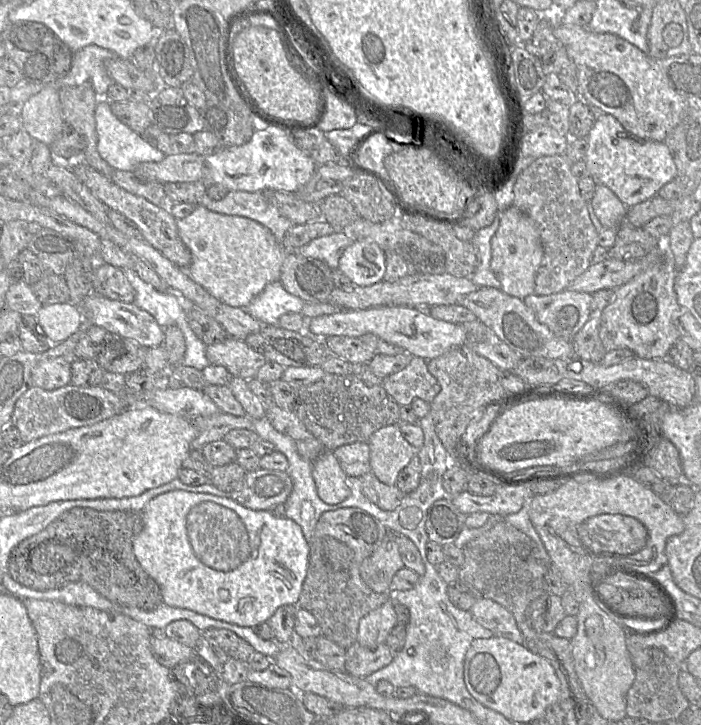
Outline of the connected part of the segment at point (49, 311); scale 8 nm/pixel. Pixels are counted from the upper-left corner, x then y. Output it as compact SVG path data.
M71 302L42 305L36 319L52 344L59 344L75 333L83 318L78 305Z

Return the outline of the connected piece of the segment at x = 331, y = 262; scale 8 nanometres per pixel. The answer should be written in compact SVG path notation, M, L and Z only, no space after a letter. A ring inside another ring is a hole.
M335 231L330 235L322 236L300 247L297 252L305 257L324 261L332 270L338 269L339 259L344 250L355 239L346 232Z

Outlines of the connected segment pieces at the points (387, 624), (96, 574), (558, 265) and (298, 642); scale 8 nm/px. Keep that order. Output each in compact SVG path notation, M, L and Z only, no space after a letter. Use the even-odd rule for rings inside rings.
M390 598L360 620L356 642L363 647L374 649L386 642L388 634L396 624L394 601Z
M74 507L61 514L41 532L20 542L11 551L7 570L16 582L33 590L47 591L69 583L83 582L114 604L154 610L163 603L160 587L143 569L133 552L133 540L142 529L141 512L98 511L88 507Z
M564 154L535 159L518 176L513 193L513 205L535 222L543 246L543 259L535 276L534 293L550 295L566 290L591 265L592 255L598 246L598 233L590 219L587 202L580 194L578 180L571 172L571 162Z
M294 631L289 644L306 658L312 658L337 671L346 671L346 649L324 635L302 638Z

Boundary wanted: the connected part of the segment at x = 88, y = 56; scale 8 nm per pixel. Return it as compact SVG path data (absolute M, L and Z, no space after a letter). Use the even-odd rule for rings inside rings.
M97 45L86 46L72 55L70 71L55 82L56 87L79 86L90 83L99 98L105 98L113 80L108 76L105 63L117 55Z

